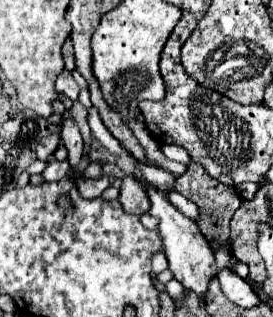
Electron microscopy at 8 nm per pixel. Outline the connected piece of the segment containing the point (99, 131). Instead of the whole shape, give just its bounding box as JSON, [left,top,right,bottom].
[88,107,128,155]

